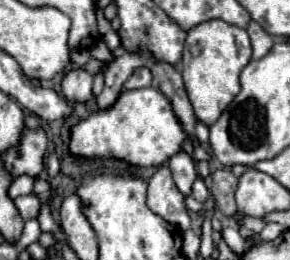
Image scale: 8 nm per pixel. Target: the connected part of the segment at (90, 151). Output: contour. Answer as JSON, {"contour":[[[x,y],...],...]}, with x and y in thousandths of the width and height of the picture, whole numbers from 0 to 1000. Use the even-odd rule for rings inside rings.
{"contour":[[[507,331],[466,346],[459,362],[424,346],[410,385],[376,415],[314,438],[300,462],[266,477],[245,500],[245,585],[293,608],[417,608],[466,638],[555,638],[597,592],[617,592],[631,546],[645,538],[645,508],[617,485],[617,454],[590,423],[590,392],[576,369],[534,338]]]}

